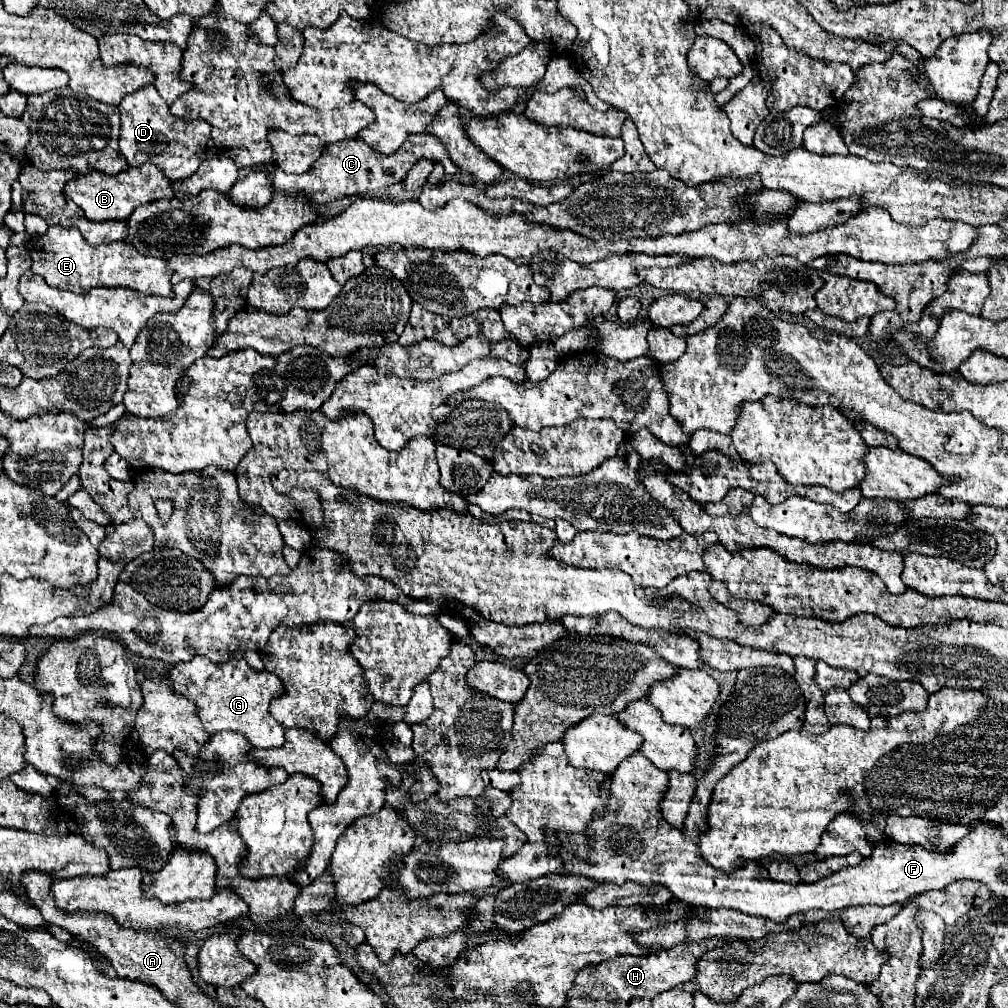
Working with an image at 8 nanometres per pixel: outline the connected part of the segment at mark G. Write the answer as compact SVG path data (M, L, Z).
M193 658L191 662L177 662L169 676L173 692L191 700L197 706L207 734L221 730L233 730L243 734L253 748L277 748L283 746L283 726L269 714L271 698L283 694L281 680L271 672L257 672L247 666L245 660L231 660L225 664L207 662L207 658Z

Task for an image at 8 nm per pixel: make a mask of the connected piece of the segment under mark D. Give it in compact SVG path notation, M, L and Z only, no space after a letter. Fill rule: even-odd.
M153 84L143 86L135 94L129 94L119 104L121 114L121 138L119 150L127 158L129 166L141 166L145 162L155 164L169 180L183 180L195 174L199 164L215 154L211 140L211 124L203 120L183 120L169 114L169 106Z

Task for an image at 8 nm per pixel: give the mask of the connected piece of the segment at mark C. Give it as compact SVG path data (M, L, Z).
M423 132L423 134L413 134L411 138L407 138L407 142L391 156L375 154L375 150L371 150L365 142L351 140L351 142L339 142L335 146L327 146L323 150L323 156L305 174L293 176L293 174L285 174L281 168L277 168L269 176L271 176L273 190L279 192L279 194L297 194L297 196L305 196L307 200L313 200L313 202L319 202L319 204L327 204L327 202L333 202L337 198L365 194L365 192L371 192L375 188L399 182L399 180L405 178L405 174L421 158L427 158L431 162L443 164L445 172L451 174L451 176L459 174L459 168L455 168L455 164L449 160L449 154L443 148L443 144L433 134Z

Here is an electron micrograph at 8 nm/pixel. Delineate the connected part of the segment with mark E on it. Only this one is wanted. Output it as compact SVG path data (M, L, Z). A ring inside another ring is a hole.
M49 226L49 230L43 236L33 236L27 244L27 248L31 250L31 258L33 258L33 266L31 270L39 276L45 278L45 282L53 288L59 290L71 290L75 294L83 294L95 286L125 286L131 290L137 290L141 294L155 294L155 296L171 296L173 294L173 286L171 286L171 268L167 260L159 260L153 256L141 256L131 244L127 242L113 242L113 244L103 244L103 246L87 246L87 242L83 242L83 236L79 234L79 230L75 228L55 228Z

